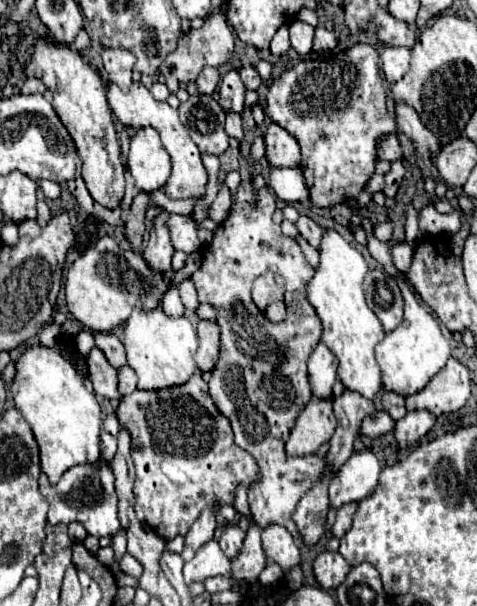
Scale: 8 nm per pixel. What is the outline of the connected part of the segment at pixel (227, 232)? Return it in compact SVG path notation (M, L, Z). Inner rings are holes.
M240 184L234 198L234 214L218 226L214 240L202 250L204 262L200 270L192 274L190 280L196 286L198 300L214 306L218 312L216 324L222 330L220 358L208 382L210 396L216 408L230 420L234 442L256 458L262 472L262 480L248 490L252 516L262 530L278 524L294 538L300 538L292 514L300 498L314 488L328 470L328 462L318 460L316 454L304 458L288 456L284 446L298 414L312 396L306 360L320 342L322 322L306 298L306 284L314 278L316 270L304 258L298 242L286 238L280 226L272 222L274 210L276 196L270 188L254 192L252 184ZM266 272L276 272L276 282L286 286L286 306L290 314L278 324L270 322L250 298L252 280Z

